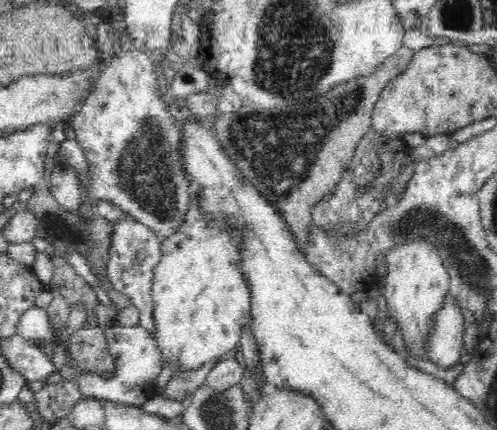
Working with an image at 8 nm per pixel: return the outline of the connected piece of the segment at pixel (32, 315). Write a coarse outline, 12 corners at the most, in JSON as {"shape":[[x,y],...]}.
{"shape":[[45,309],[22,315],[16,333],[36,345],[60,345],[70,355],[68,332],[54,328]]}

